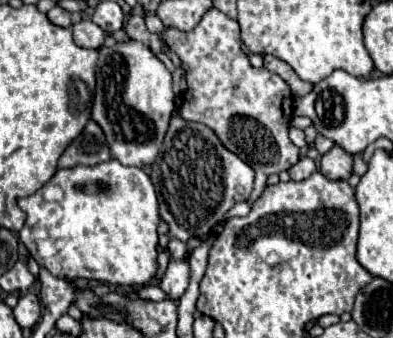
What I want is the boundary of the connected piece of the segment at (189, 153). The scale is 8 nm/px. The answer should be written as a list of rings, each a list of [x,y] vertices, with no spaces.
[[[179,114],[171,118],[163,148],[159,150],[159,156],[151,166],[151,180],[159,200],[159,216],[163,222],[167,222],[169,236],[181,242],[209,234],[211,228],[233,208],[233,204],[249,198],[253,190],[253,178],[255,178],[253,168],[239,160],[233,152],[225,150],[221,142],[217,142],[217,134],[213,134],[213,130],[197,122],[185,122]]]

